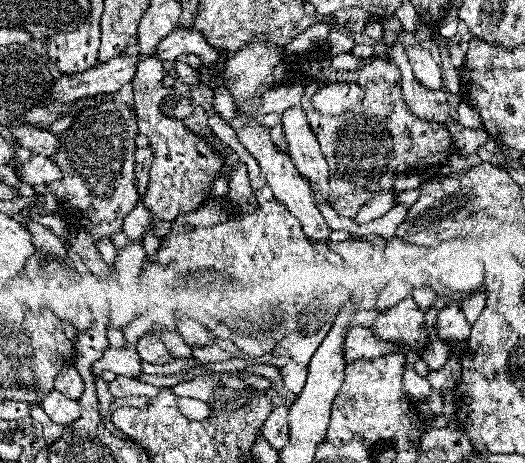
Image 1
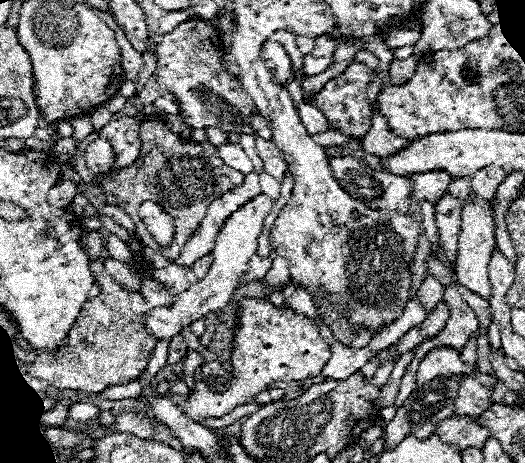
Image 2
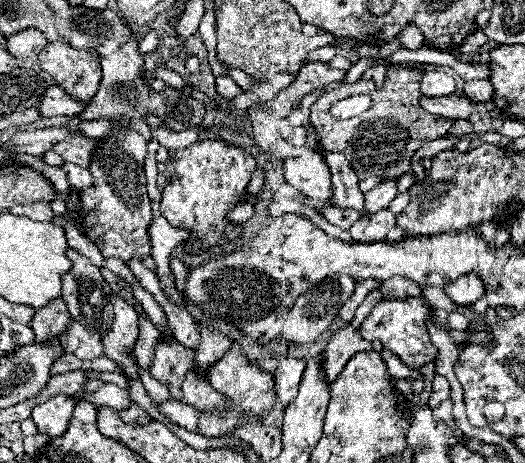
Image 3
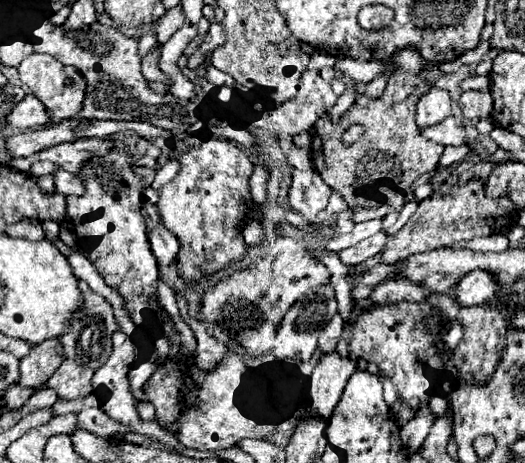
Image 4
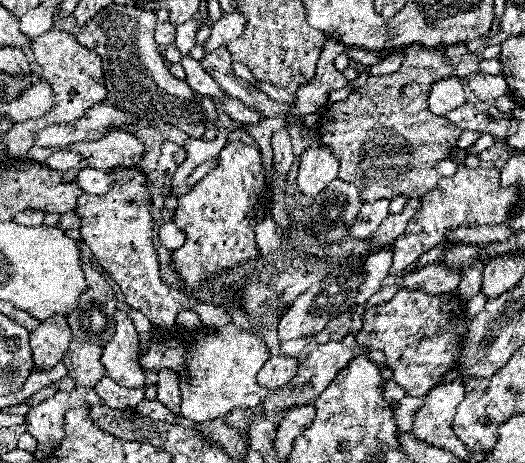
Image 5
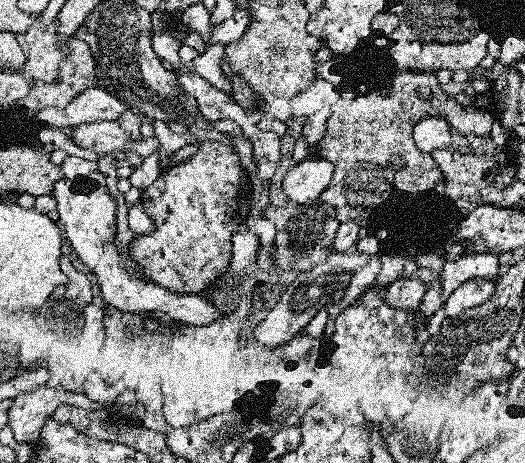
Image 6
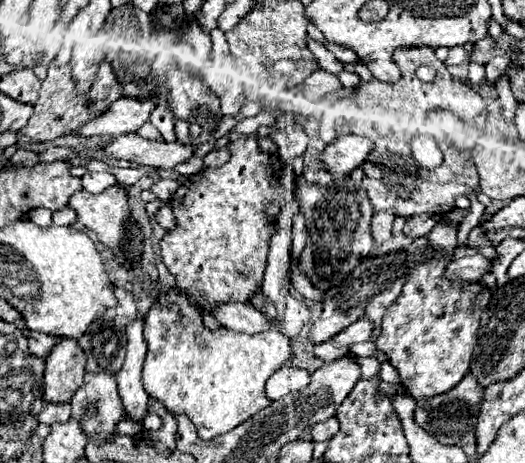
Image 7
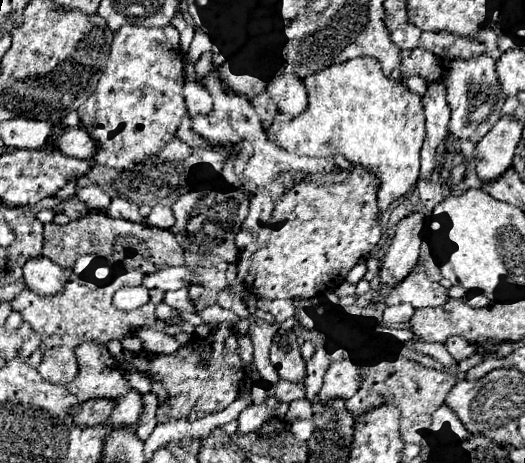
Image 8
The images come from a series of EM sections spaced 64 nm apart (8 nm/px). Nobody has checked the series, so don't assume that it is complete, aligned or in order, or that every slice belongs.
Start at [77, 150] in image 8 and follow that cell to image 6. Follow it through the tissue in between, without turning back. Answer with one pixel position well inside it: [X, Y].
[407, 294]

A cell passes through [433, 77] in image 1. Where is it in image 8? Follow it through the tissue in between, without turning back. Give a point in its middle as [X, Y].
[43, 276]

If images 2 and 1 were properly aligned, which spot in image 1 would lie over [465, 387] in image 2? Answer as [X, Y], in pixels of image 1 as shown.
[93, 321]

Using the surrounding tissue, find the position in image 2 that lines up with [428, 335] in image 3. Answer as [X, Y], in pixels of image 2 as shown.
[338, 70]

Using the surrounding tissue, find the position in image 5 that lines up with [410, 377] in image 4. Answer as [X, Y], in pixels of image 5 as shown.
[415, 358]

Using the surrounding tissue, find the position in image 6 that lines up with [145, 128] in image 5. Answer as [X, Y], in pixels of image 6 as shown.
[121, 114]

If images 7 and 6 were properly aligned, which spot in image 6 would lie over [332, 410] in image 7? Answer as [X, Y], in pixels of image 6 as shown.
[296, 422]

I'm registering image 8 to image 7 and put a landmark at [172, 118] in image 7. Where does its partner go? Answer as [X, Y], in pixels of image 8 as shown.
[315, 359]

